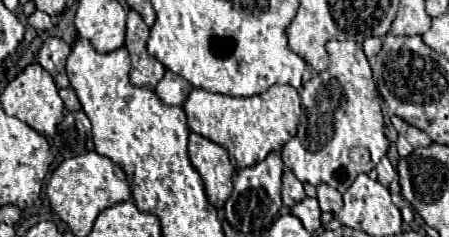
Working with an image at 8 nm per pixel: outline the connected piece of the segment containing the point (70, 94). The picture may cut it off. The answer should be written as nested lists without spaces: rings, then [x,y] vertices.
[[[63,88],[63,90],[59,90],[59,94],[61,94],[61,98],[63,98],[63,102],[65,102],[65,108],[67,108],[69,112],[81,110],[79,98],[77,98],[77,94],[75,94],[73,88]]]

